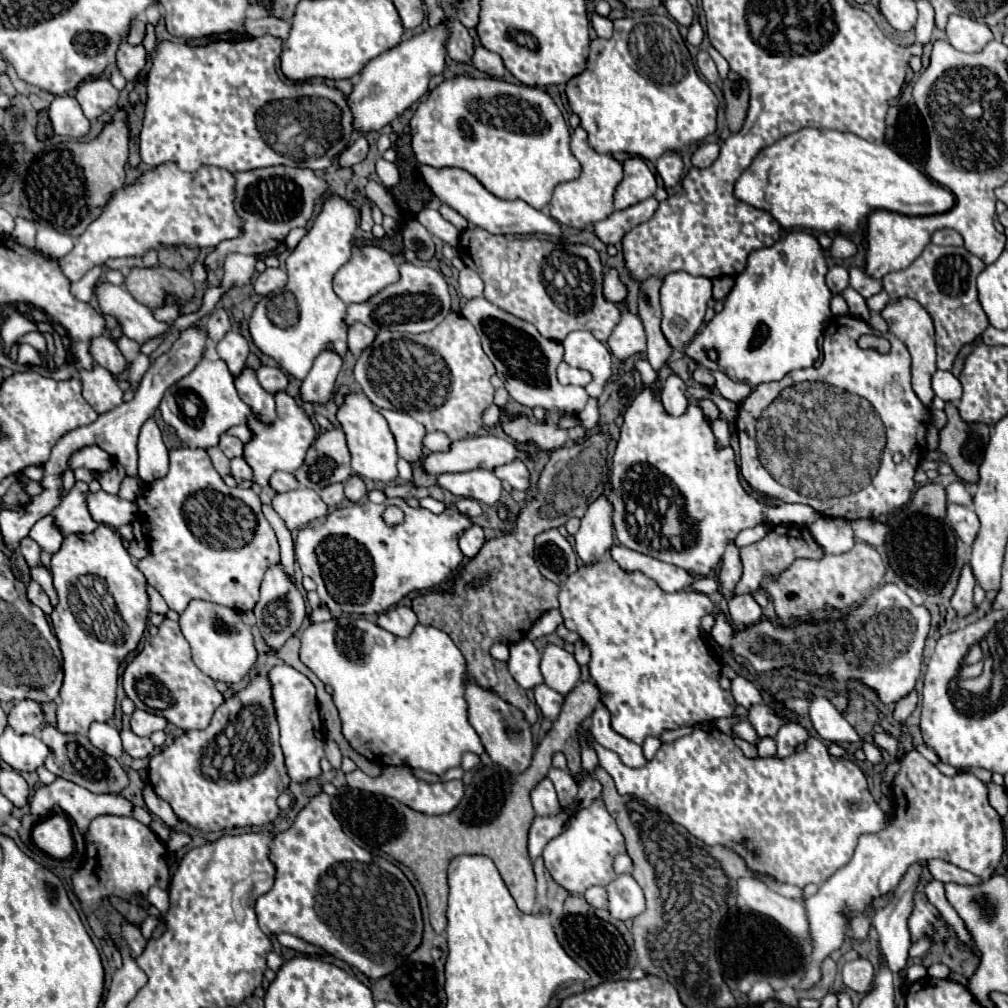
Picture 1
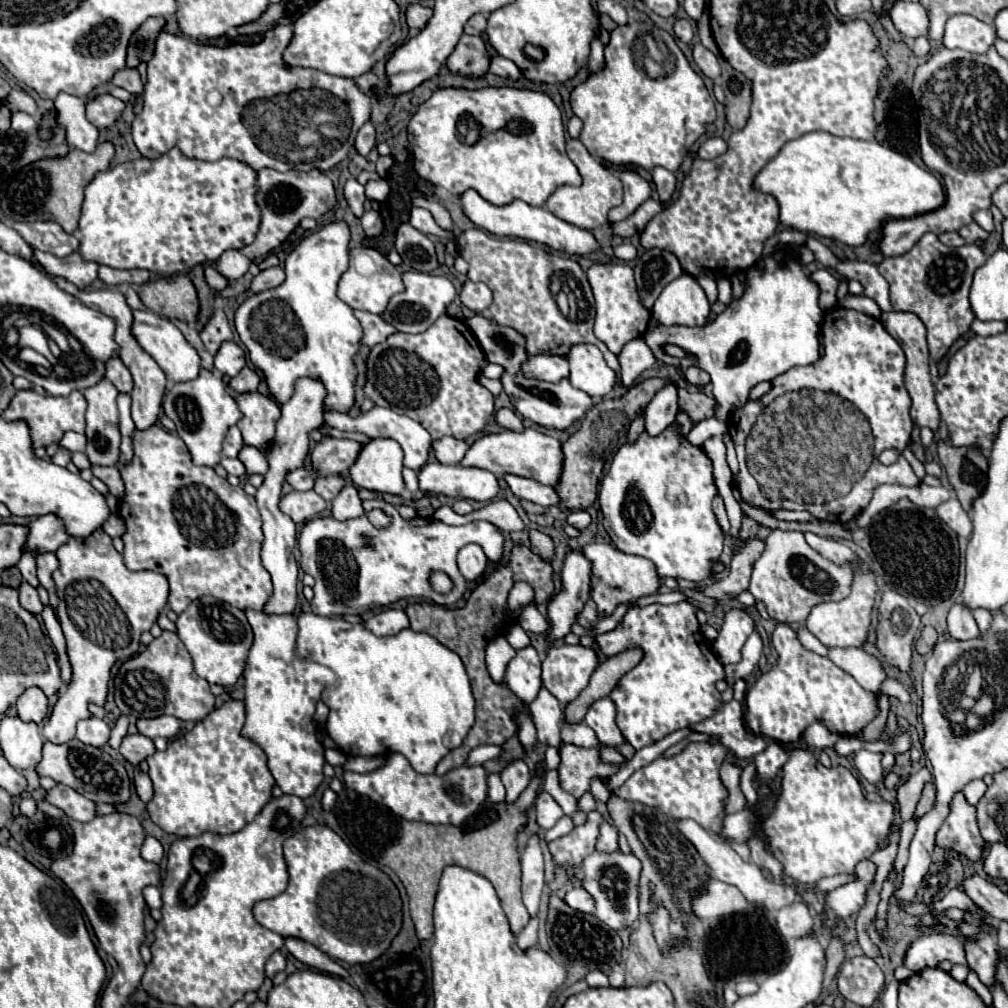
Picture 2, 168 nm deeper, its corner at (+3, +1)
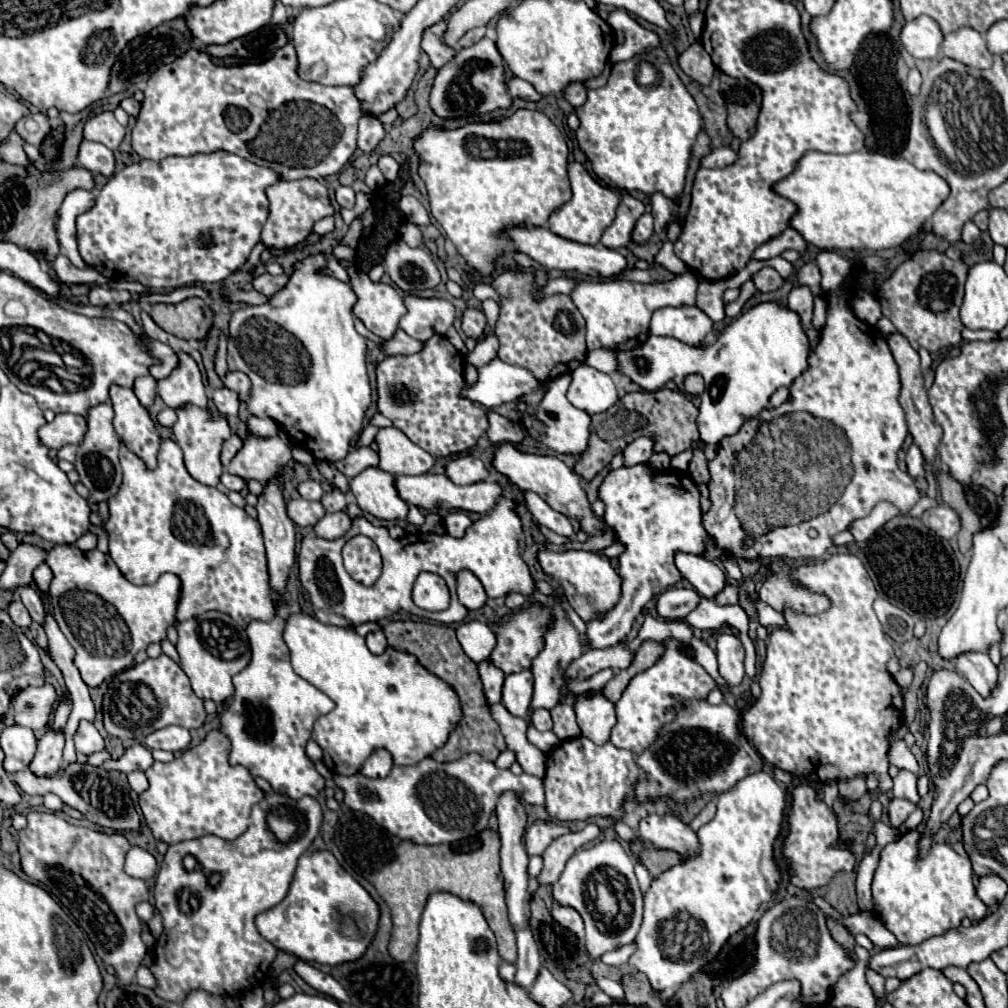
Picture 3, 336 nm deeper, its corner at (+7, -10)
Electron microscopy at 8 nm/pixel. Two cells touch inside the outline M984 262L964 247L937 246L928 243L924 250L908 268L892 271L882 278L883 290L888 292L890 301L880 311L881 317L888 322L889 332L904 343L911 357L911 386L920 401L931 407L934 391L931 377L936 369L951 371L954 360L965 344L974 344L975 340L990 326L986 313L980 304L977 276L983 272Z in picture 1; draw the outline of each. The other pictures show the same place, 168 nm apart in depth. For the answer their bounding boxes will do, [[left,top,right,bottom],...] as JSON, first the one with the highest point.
[[882,243,991,371],[880,297,937,407]]

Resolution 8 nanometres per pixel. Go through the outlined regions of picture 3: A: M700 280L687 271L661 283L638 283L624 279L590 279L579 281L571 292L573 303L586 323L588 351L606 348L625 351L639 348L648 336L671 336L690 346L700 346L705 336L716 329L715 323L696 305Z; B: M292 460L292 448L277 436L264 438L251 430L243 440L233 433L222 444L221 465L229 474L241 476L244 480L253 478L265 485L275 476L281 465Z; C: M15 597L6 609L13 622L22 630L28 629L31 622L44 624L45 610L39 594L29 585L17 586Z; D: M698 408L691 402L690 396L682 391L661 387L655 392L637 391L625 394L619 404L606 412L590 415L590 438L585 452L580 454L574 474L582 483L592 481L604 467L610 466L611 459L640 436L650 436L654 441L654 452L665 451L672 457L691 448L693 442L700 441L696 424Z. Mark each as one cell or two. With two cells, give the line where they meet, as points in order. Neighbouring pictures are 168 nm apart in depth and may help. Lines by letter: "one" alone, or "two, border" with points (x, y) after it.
A: two, border (695, 305), (682, 303), (675, 306), (666, 305), (659, 307), (650, 317), (650, 334)
B: two, border (242, 440), (241, 446), (230, 459), (226, 468)
C: two, border (15, 596), (23, 604), (32, 620)
D: one

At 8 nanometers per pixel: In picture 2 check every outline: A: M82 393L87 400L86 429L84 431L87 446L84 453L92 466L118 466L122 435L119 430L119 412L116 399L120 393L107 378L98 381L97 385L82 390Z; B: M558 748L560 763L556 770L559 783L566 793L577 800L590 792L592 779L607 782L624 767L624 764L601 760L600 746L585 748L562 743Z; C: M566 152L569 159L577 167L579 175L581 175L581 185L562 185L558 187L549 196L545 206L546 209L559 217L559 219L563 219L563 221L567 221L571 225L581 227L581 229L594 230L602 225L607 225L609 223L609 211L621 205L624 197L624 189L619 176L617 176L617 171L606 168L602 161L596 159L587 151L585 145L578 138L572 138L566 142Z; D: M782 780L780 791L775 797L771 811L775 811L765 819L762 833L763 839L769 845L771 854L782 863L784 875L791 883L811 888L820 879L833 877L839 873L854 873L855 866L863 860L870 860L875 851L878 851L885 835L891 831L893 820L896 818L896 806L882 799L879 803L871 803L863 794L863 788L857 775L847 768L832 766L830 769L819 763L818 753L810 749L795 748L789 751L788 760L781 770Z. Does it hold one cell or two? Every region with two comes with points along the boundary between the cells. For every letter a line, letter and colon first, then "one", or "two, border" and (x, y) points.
A: one
B: one
C: one
D: one

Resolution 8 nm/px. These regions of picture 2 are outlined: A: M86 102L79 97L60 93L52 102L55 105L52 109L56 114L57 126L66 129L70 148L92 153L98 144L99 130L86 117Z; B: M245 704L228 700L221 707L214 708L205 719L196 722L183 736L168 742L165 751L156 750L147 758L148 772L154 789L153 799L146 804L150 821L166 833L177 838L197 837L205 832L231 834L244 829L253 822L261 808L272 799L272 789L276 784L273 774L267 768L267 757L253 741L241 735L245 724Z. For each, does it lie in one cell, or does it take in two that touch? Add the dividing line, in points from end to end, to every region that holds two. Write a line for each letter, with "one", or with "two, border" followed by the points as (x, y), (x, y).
A: one
B: one

